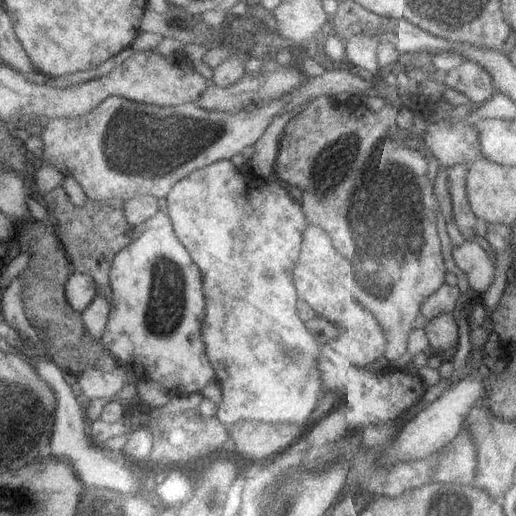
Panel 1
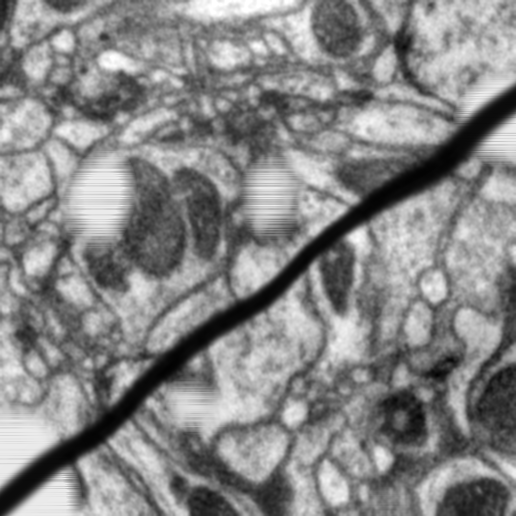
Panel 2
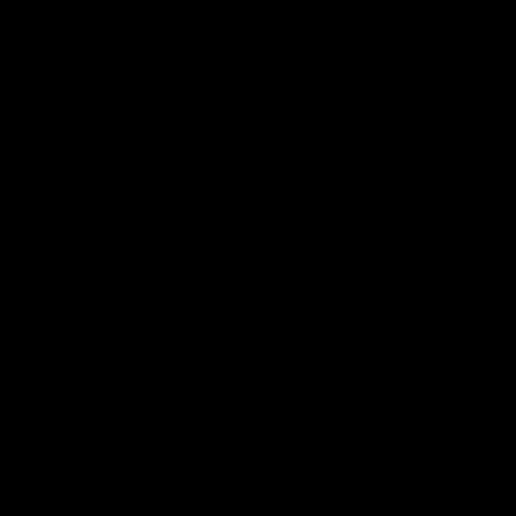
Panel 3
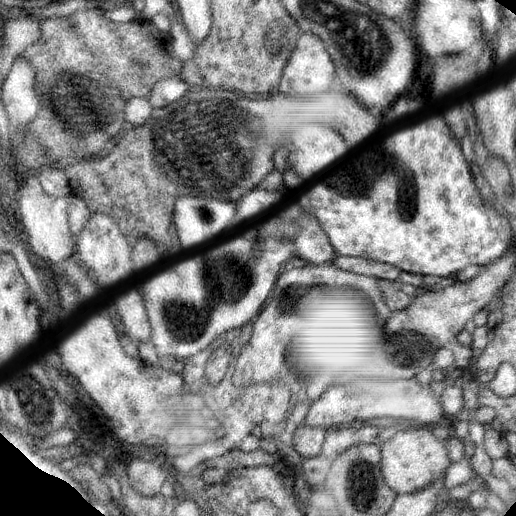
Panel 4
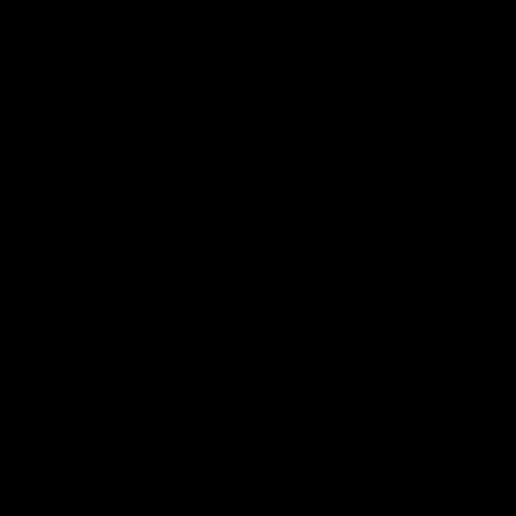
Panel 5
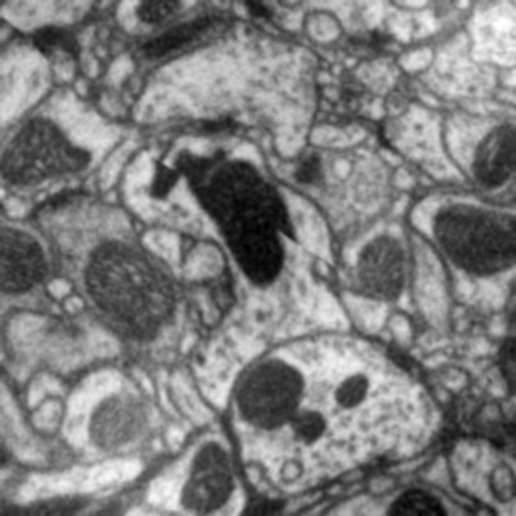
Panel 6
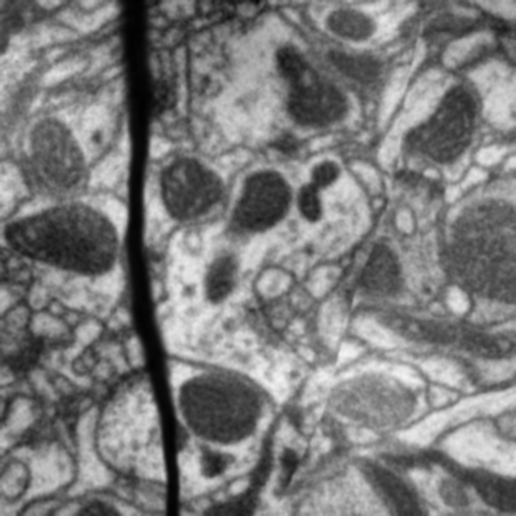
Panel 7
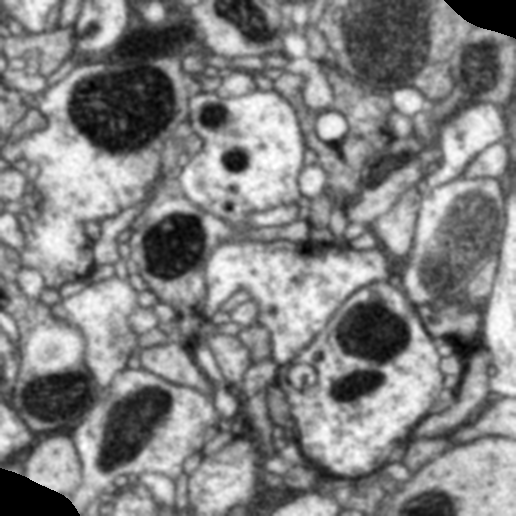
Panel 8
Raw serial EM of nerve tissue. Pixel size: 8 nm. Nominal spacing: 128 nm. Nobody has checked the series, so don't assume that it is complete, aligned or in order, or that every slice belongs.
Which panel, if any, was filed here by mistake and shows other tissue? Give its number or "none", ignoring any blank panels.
none

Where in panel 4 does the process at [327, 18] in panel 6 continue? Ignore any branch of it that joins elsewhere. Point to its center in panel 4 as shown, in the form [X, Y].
[146, 476]

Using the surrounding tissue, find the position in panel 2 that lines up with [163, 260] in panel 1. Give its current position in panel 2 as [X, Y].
[337, 252]

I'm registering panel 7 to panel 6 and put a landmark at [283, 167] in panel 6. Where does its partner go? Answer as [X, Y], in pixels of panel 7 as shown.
[206, 182]

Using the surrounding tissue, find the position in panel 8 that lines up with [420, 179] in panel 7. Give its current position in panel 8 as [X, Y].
[293, 66]

